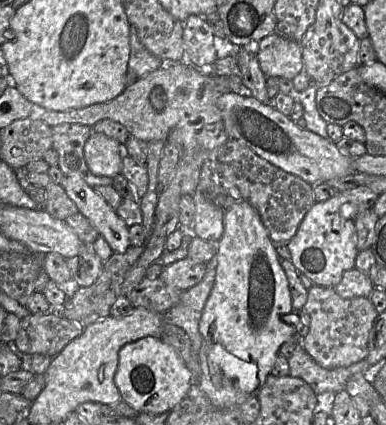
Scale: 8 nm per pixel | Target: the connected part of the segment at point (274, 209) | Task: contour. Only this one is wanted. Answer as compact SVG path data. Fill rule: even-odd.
M228 139L223 145L214 149L204 161L198 190L223 211L240 202L251 204L258 211L264 226L268 230L270 239L275 245L287 244L292 239L307 212L317 202L312 185L300 177L274 166L254 153L244 143L235 139Z

